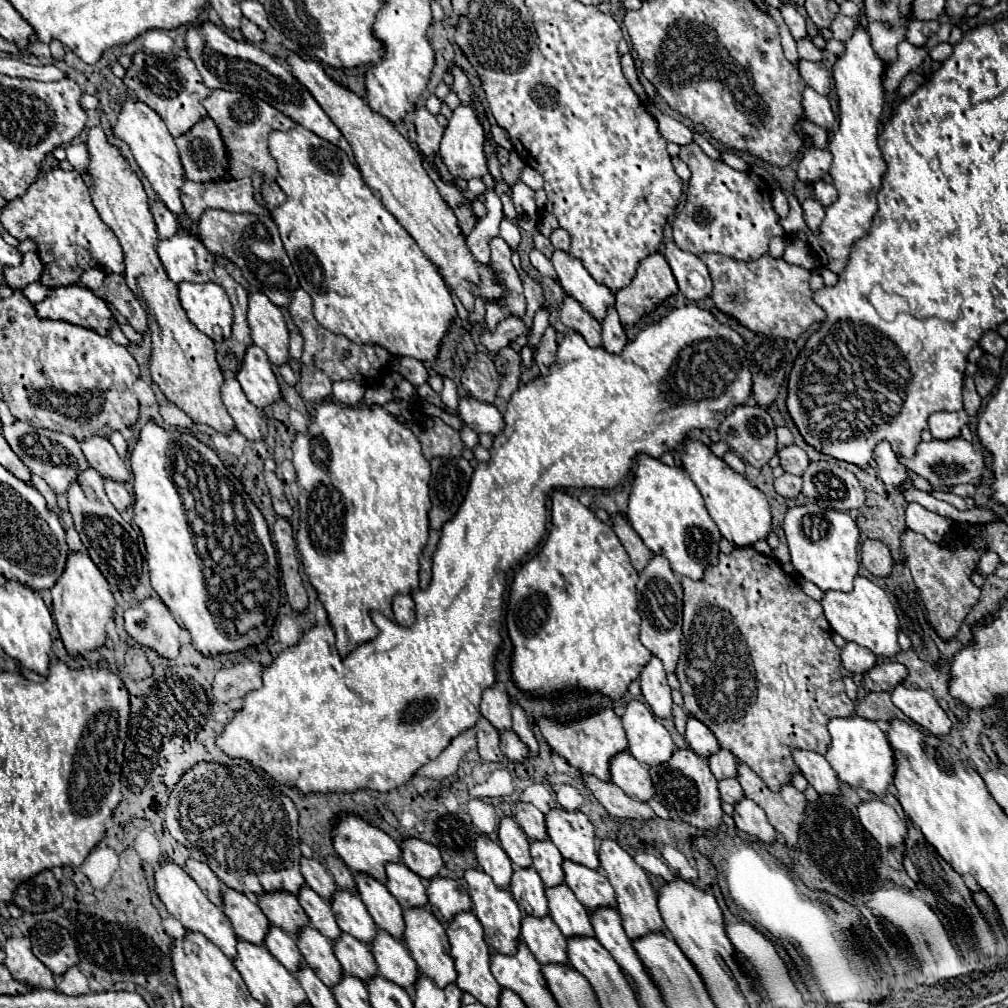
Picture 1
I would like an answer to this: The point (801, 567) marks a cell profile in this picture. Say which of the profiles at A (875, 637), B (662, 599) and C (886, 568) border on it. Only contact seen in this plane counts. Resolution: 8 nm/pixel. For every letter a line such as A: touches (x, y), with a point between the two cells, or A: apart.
A: touches (844, 591)
B: apart
C: touches (859, 550)

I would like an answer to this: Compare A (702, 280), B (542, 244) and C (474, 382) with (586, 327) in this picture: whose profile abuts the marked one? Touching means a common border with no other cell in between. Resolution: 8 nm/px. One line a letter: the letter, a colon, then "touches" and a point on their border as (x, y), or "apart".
A: apart
B: apart
C: apart

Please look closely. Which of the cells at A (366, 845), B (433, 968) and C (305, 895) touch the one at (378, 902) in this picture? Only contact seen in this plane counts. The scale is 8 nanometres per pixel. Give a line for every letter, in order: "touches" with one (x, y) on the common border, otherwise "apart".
A: touches (370, 876)
B: touches (404, 924)
C: apart

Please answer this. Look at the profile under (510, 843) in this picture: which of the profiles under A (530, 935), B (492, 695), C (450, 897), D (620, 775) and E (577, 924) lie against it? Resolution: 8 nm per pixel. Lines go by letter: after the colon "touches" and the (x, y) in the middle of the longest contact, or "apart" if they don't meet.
A: apart
B: apart
C: apart
D: apart
E: apart

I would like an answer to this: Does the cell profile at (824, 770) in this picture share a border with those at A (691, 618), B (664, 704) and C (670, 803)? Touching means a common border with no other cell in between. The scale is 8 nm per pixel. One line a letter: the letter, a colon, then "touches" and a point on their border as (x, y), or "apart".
A: touches (802, 749)
B: apart
C: apart

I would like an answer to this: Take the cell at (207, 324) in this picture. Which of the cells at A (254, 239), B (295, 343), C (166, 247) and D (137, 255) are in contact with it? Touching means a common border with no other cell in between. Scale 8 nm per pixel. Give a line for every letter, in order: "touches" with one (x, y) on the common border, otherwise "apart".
A: apart
B: apart
C: touches (194, 282)
D: touches (191, 320)

